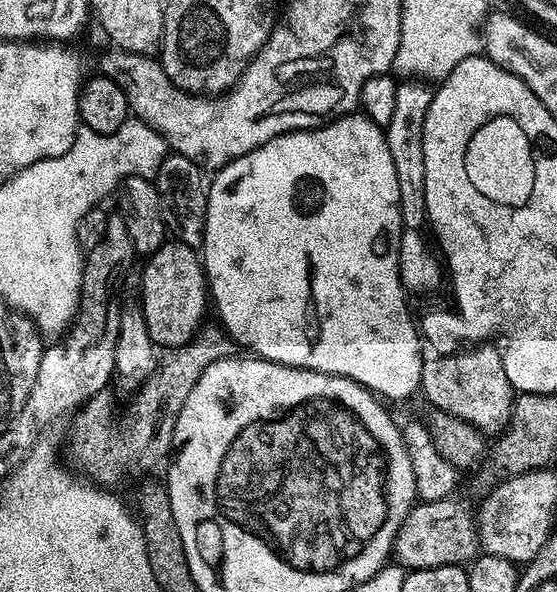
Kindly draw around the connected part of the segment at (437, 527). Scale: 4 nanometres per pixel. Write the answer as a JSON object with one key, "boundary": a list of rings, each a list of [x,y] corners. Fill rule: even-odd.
{"boundary":[[[420,502],[412,506],[396,537],[398,562],[409,571],[437,566],[467,565],[480,556],[481,548],[476,516],[467,505],[446,502]]]}

